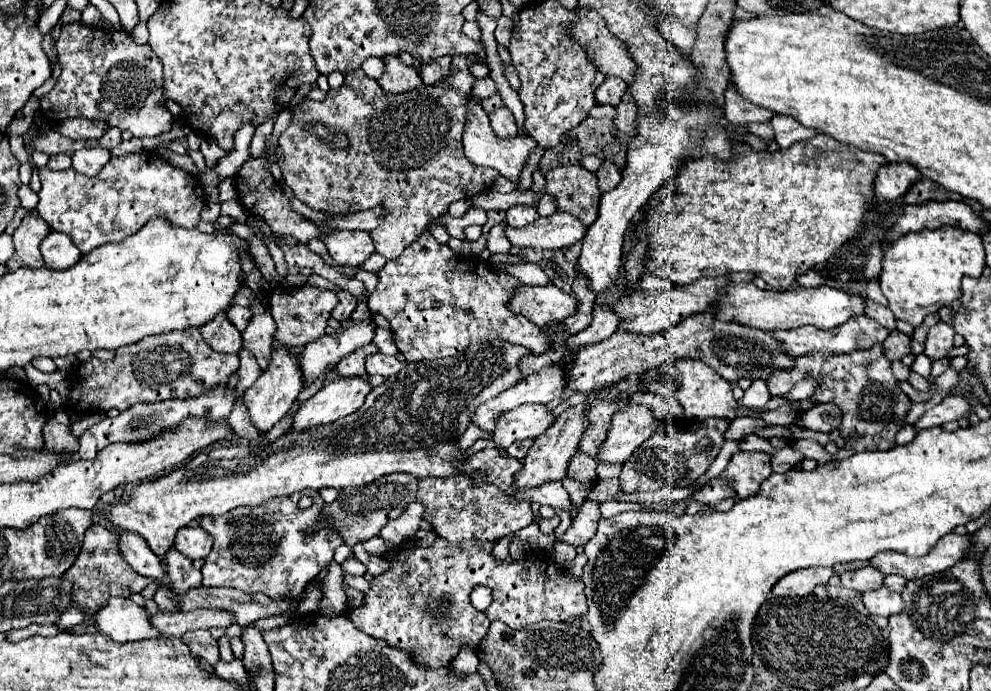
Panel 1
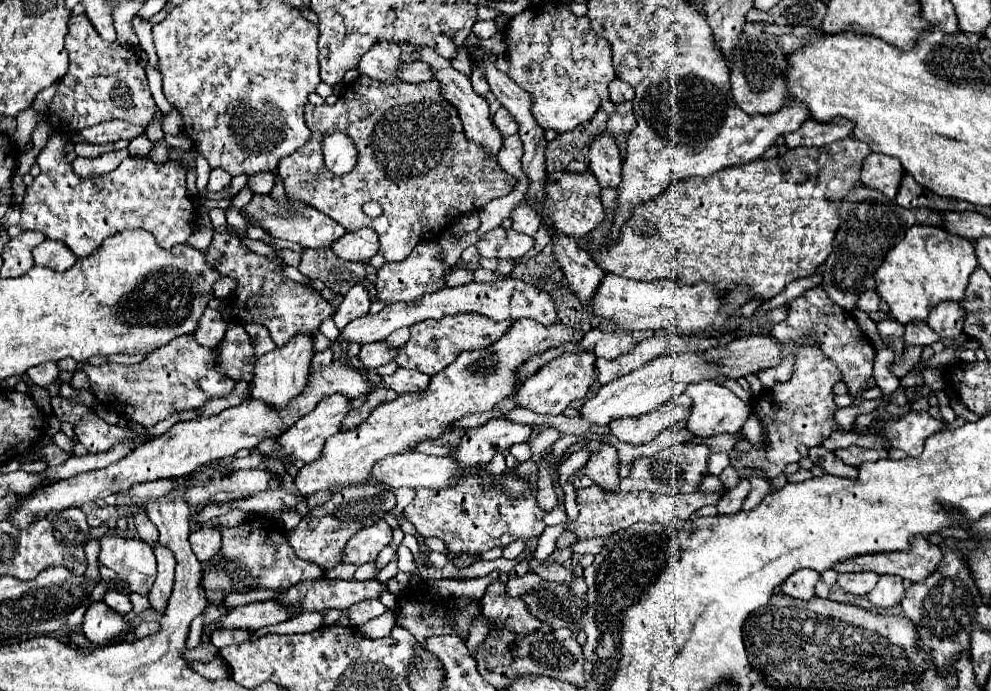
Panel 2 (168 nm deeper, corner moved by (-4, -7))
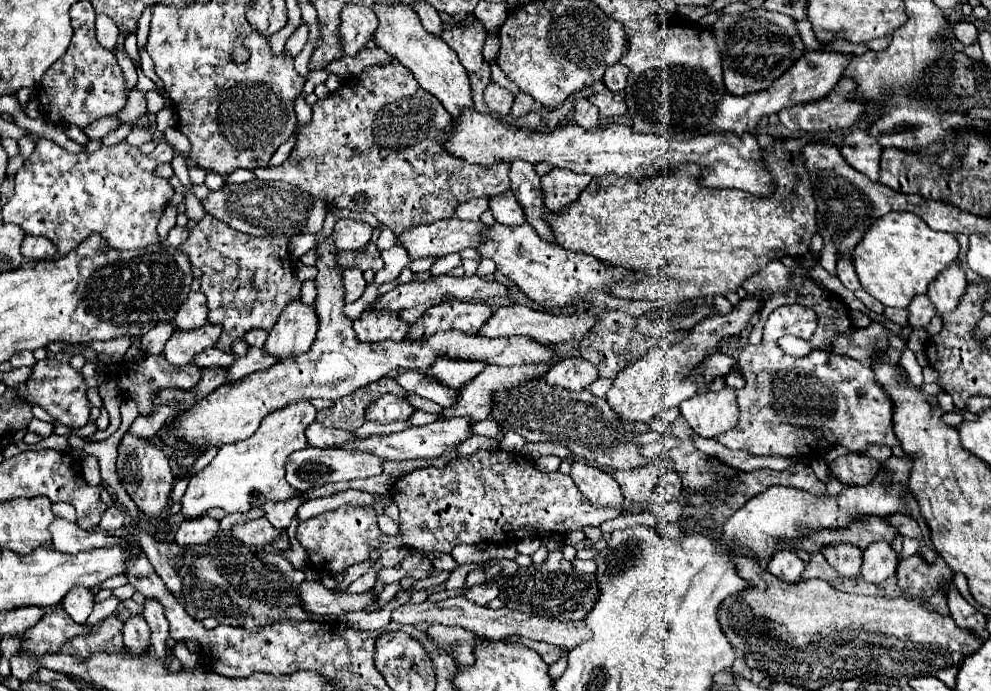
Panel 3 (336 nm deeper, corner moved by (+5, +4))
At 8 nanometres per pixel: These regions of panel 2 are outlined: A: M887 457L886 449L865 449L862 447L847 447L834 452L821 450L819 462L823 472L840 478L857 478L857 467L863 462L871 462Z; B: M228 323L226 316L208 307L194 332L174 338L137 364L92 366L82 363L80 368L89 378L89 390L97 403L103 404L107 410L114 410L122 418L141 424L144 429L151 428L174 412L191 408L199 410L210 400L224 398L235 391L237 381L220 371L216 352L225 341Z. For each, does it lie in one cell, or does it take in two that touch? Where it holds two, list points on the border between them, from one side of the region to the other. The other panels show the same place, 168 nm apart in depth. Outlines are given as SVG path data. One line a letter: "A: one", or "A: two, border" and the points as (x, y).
A: two, border (833, 453), (845, 463), (856, 467)
B: two, border (193, 333), (193, 337), (199, 343), (215, 350)

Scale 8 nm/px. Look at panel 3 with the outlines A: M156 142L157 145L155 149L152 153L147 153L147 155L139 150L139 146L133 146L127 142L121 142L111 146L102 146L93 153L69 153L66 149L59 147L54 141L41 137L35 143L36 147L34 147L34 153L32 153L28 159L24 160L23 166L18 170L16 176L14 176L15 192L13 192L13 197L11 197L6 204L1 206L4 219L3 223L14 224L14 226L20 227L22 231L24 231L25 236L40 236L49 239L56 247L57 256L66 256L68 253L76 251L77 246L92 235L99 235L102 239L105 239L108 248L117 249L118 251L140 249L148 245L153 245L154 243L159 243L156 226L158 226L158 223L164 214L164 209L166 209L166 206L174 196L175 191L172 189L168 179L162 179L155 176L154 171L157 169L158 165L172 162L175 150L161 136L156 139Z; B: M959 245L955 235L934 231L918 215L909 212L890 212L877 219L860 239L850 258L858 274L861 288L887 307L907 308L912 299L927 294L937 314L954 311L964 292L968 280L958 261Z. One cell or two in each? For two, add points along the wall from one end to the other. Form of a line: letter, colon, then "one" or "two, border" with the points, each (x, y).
A: one
B: two, border (956, 257), (928, 285), (927, 293)

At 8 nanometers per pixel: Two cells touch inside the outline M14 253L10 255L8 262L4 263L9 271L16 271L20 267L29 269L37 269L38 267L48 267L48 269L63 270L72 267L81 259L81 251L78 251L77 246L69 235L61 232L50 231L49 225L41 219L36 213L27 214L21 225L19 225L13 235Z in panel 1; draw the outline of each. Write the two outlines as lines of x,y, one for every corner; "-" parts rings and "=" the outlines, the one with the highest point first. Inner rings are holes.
36,213
27,214
12,235
14,253
10,255
8,262
4,263
7,269
16,271
20,267
29,269
44,267
45,262
41,256
40,246
49,233
50,227
41,217
=
50,231
49,236
41,242
40,251
45,262
44,267
48,269
67,269
82,257
81,251
78,251
69,235
61,232

